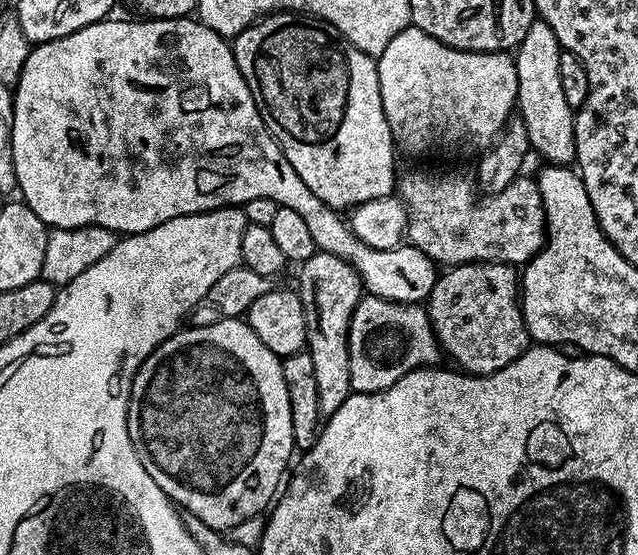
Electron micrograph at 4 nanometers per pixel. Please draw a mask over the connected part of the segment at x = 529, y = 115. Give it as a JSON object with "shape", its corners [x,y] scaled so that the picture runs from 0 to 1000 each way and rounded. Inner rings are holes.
{"shape":[[[840,36],[823,72],[806,92],[810,123],[810,205],[817,214],[832,270],[845,276],[853,294],[887,299],[901,292],[901,209],[879,160],[876,92],[879,85],[867,50]]]}

